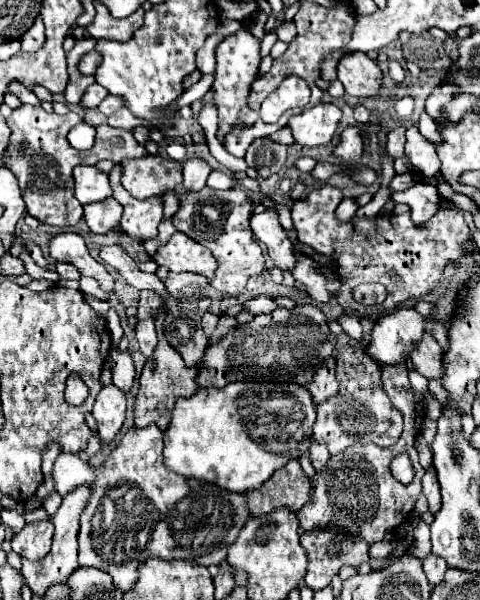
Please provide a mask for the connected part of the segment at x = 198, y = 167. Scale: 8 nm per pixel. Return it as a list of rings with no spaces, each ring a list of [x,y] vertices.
[[[185,160],[183,164],[183,188],[187,192],[199,192],[205,186],[205,180],[211,172],[211,166],[203,160]]]

